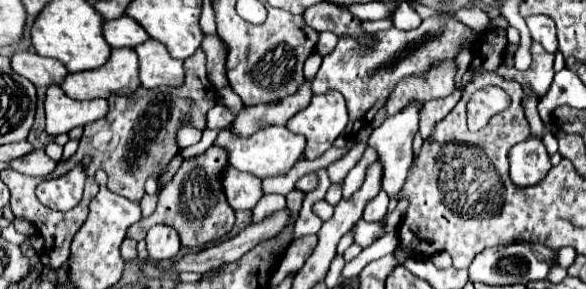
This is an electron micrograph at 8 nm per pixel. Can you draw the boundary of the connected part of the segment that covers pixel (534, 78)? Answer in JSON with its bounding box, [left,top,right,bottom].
[497,41,553,99]

